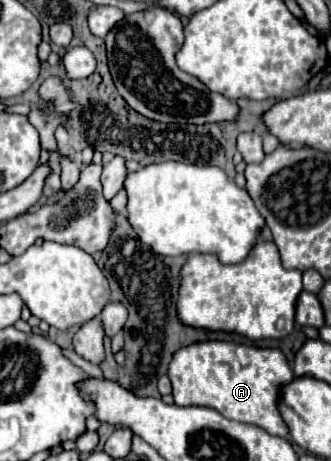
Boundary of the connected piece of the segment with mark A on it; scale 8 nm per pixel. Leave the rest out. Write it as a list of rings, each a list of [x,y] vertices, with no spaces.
[[[206,340],[184,346],[168,366],[172,396],[178,406],[208,406],[234,422],[254,424],[274,436],[288,438],[288,426],[278,412],[282,384],[292,380],[286,356],[276,348],[258,348],[228,340]]]

